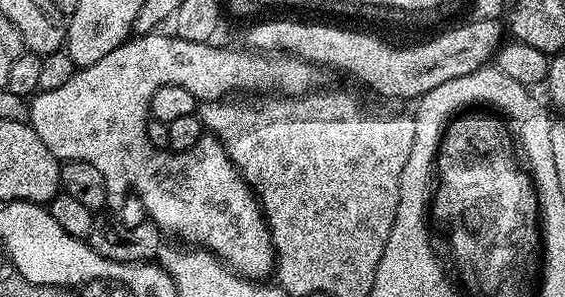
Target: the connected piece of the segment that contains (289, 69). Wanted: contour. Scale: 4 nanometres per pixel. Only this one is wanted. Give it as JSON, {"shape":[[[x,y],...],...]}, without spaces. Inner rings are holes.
{"shape":[[[161,31],[130,36],[129,40],[123,42],[119,47],[115,47],[115,51],[111,51],[111,55],[103,55],[103,59],[99,59],[99,63],[86,65],[73,71],[77,73],[71,74],[62,85],[57,85],[54,89],[48,89],[48,87],[42,88],[29,101],[29,116],[27,121],[39,135],[39,139],[43,139],[43,143],[47,143],[47,151],[54,153],[58,161],[62,163],[66,161],[86,161],[87,163],[91,163],[91,167],[98,169],[107,183],[107,191],[110,198],[116,199],[116,197],[123,196],[128,189],[134,189],[137,192],[138,199],[141,200],[142,207],[145,208],[144,216],[152,221],[154,225],[159,226],[162,234],[169,236],[170,233],[173,237],[182,237],[185,240],[182,242],[188,243],[190,246],[208,249],[209,252],[214,253],[216,257],[220,257],[229,268],[234,269],[235,272],[241,274],[243,277],[265,279],[268,278],[268,273],[270,276],[274,272],[275,258],[273,255],[273,240],[269,234],[269,224],[265,222],[265,215],[261,212],[261,204],[257,202],[257,196],[253,194],[252,189],[249,188],[249,184],[241,178],[240,171],[233,166],[233,160],[227,155],[227,151],[218,137],[203,135],[199,139],[199,143],[195,143],[195,147],[191,147],[191,151],[183,151],[182,153],[170,153],[168,149],[156,149],[145,134],[145,123],[151,116],[149,111],[151,95],[155,95],[155,91],[159,91],[159,87],[167,87],[168,85],[184,87],[187,91],[191,91],[191,95],[195,95],[198,102],[201,103],[206,101],[220,101],[228,98],[232,94],[229,93],[232,89],[238,89],[241,92],[238,94],[241,95],[265,95],[270,91],[276,91],[281,95],[300,95],[310,92],[314,88],[313,73],[315,73],[315,69],[309,62],[302,61],[301,58],[292,55],[258,53],[256,51],[250,51],[245,47],[242,47],[242,49],[224,49],[223,46],[215,44],[188,42],[186,39],[181,39],[176,35],[164,37]]]}

